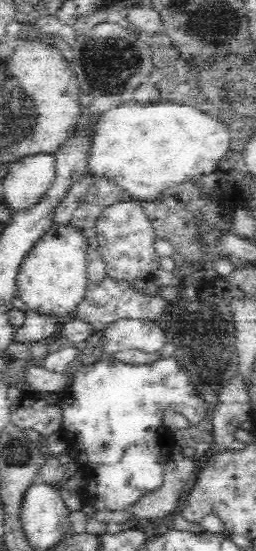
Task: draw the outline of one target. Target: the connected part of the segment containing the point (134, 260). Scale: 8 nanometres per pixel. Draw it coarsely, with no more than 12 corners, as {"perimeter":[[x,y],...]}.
{"perimeter":[[144,205],[103,210],[94,233],[111,281],[161,268]]}

